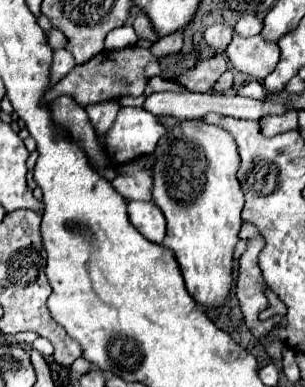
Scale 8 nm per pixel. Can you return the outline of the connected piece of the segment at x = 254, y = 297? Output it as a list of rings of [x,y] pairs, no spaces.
[[[259,237],[257,245],[249,245],[247,251],[241,255],[237,287],[235,287],[241,311],[253,335],[261,335],[267,329],[271,329],[269,325],[261,325],[259,321],[259,313],[269,307],[269,301],[267,301],[269,285],[265,283],[265,277],[261,275],[261,267],[257,263],[257,257],[263,247],[265,247],[265,237]]]

